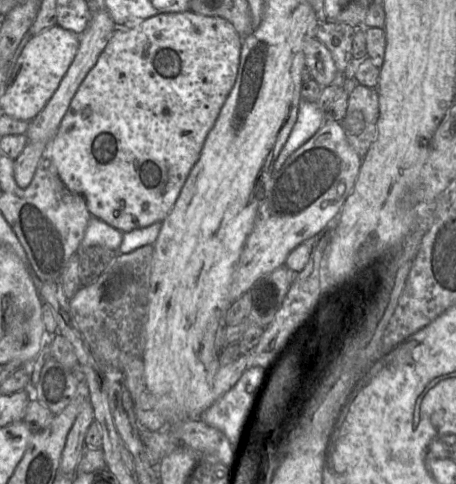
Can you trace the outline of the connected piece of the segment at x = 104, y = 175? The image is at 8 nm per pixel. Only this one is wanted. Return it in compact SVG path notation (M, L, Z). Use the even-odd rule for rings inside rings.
M191 10L162 13L132 26L126 26L124 29L115 29L96 64L72 98L52 142L44 146L44 157L53 161L65 186L84 198L91 217L97 217L124 233L164 221L179 197L192 168L200 158L206 138L234 87L240 64L242 40L229 21L220 17L199 15Z

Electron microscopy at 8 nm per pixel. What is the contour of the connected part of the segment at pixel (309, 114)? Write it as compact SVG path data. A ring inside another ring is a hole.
M300 99L296 121L273 165L274 169L280 169L286 159L319 130L324 115L325 110L317 102Z

